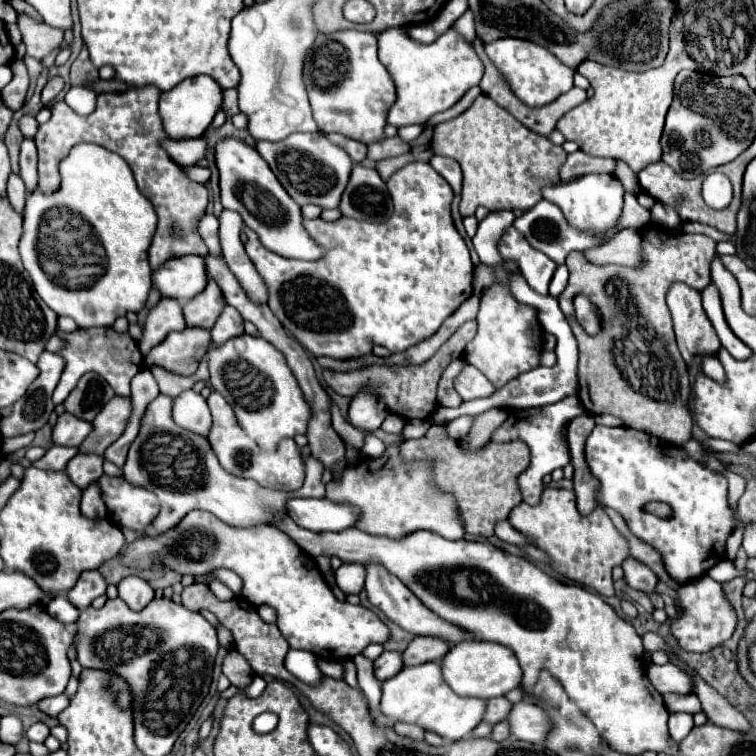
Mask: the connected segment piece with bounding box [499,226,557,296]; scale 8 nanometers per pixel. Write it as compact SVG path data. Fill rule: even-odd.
M509 226L501 240L499 240L499 252L505 260L515 260L519 264L519 270L523 274L523 278L527 280L527 284L537 292L537 294L547 294L547 286L549 280L557 268L557 264L545 256L543 252L531 248L521 236L519 232Z

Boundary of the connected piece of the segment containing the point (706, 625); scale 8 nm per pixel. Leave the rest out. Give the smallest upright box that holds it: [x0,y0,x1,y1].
[669,574,737,652]

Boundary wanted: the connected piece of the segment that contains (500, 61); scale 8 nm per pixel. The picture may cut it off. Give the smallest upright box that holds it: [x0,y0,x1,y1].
[485,38,573,108]

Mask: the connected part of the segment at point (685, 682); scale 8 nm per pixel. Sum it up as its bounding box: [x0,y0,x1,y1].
[647,662,695,696]

